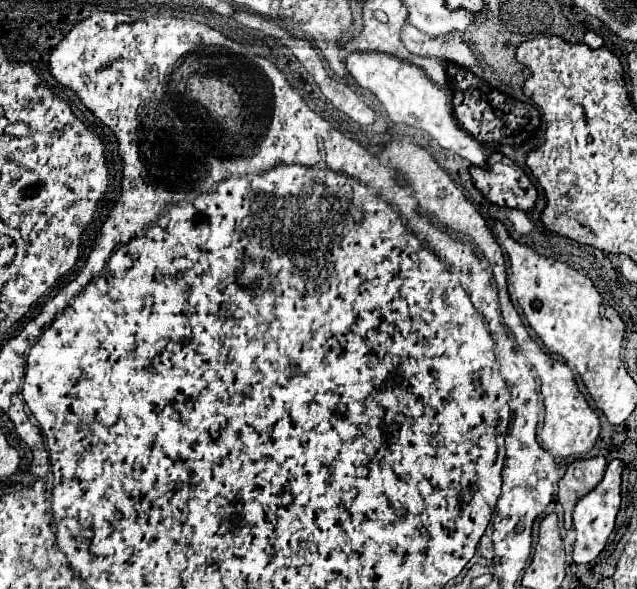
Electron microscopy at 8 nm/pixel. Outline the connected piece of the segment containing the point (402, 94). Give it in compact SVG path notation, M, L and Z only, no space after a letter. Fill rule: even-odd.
M382 51L350 53L346 57L346 67L360 87L370 89L380 99L388 117L394 123L406 123L410 127L422 129L428 135L432 135L432 139L436 139L444 149L458 153L460 157L468 159L472 165L478 165L478 167L486 165L486 147L458 127L452 115L452 103L448 99L448 93L436 87L436 83L428 81L428 75L422 71L422 67L396 59L394 55L388 55Z

